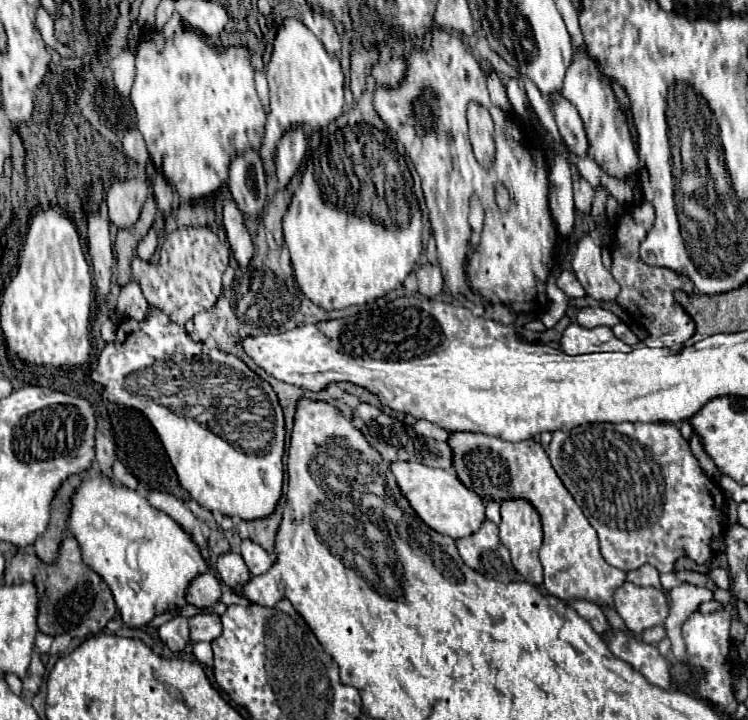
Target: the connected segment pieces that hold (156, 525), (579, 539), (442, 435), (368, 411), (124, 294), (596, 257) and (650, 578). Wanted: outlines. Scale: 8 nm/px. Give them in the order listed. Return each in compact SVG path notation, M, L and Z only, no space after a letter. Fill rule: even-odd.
M87 474L81 482L73 496L69 530L83 550L85 564L109 584L127 626L147 626L157 614L185 606L191 580L209 570L207 560L187 530L167 514L151 508L135 490L111 484L107 476ZM131 544L137 544L139 570L127 564L127 548Z
M453 432L449 438L449 444L455 452L455 472L467 488L477 492L483 500L495 498L499 502L509 498L527 498L541 514L543 522L543 586L551 596L557 596L561 600L587 600L597 606L613 608L613 594L615 590L625 582L625 572L619 572L619 568L611 568L599 552L599 542L595 536L595 530L591 528L589 520L579 512L579 506L575 500L571 500L571 494L567 488L563 488L563 482L551 468L551 462L547 460L547 452L541 448L535 440L523 440L523 442L505 442L495 436L487 434L473 434L473 432Z
M417 420L415 422L415 432L425 436L425 438L435 438L435 440L447 440L449 432L437 424L431 424L427 420Z
M360 403L354 409L354 417L363 419L366 424L368 424L372 420L375 420L380 413L381 411L378 408L368 403Z
M135 280L121 286L115 308L119 308L119 312L123 316L131 316L135 320L143 320L143 316L147 316L149 304L147 304L147 300L145 300L145 296L143 296L143 292Z
M601 226L581 238L571 266L587 296L595 300L617 298L619 284L615 282L611 272L601 264Z
M643 564L641 568L631 570L631 572L627 574L627 580L633 582L633 584L637 584L637 586L653 586L653 588L665 592L665 588L663 588L661 582L659 582L659 572L657 572L657 568L651 566L651 564Z

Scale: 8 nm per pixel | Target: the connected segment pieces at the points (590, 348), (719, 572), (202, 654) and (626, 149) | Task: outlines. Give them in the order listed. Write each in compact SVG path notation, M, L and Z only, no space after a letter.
M577 322L569 324L561 336L561 350L565 354L587 354L587 352L631 352L633 348L619 340L611 328L583 328Z
M715 568L715 570L709 572L709 576L713 578L713 582L715 582L719 588L723 588L723 590L729 588L729 574L727 574L727 570L723 570L723 568Z
M197 642L197 644L193 646L193 654L195 654L195 658L197 658L201 664L205 664L205 666L211 668L213 652L211 652L211 644L209 644L209 642Z
M573 48L573 60L567 68L561 92L577 108L584 123L589 142L588 156L597 160L597 164L615 178L623 179L632 172L635 173L638 170L638 154L627 126L627 116L615 98L611 78L601 72L599 62L587 52L587 48Z

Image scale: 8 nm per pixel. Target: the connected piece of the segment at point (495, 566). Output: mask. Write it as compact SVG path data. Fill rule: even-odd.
M485 520L479 532L457 540L457 550L469 568L491 580L513 582L519 576L511 564L509 550L499 540L497 524L491 520Z

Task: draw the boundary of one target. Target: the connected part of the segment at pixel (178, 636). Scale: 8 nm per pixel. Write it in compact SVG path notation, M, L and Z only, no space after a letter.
M177 616L171 622L163 624L159 628L159 638L173 650L173 652L181 652L185 648L185 644L189 642L189 626L187 626L187 618Z

